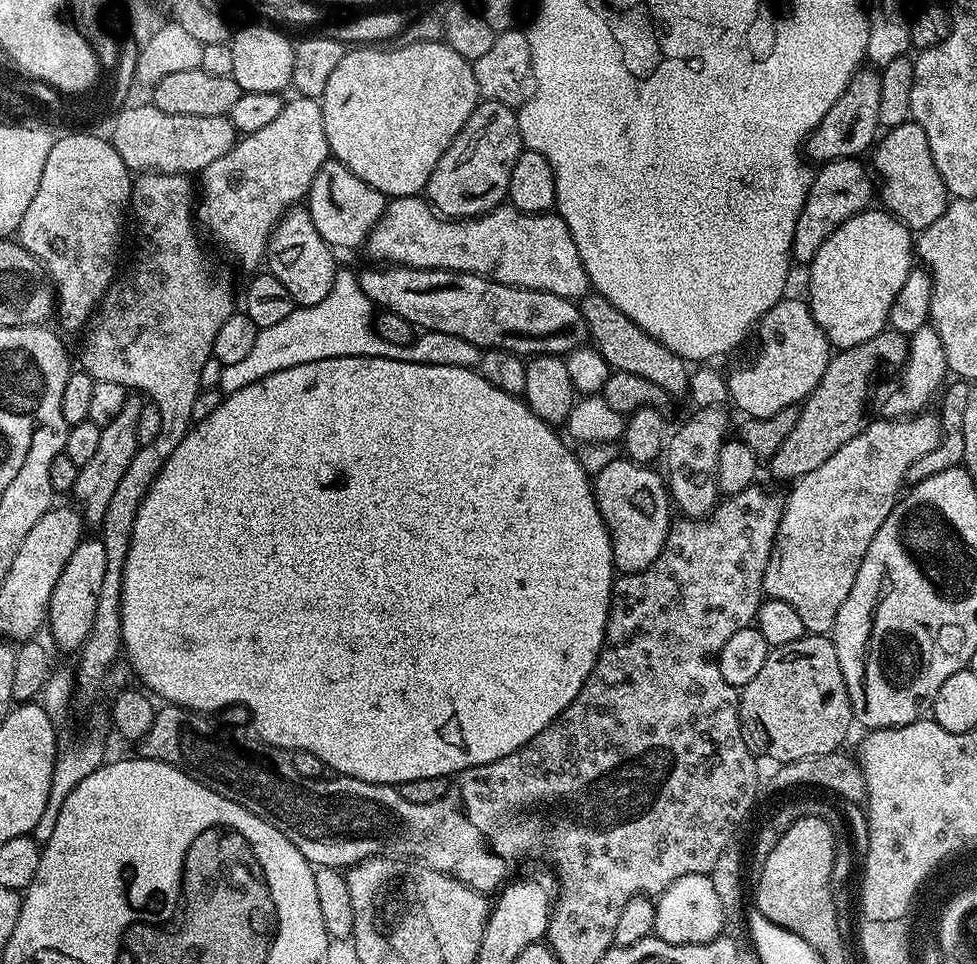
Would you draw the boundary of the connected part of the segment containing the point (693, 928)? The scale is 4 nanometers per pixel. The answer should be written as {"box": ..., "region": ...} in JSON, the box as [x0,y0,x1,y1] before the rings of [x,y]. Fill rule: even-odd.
{"box":[652,874,725,944],"region":[[[686,874],[655,897],[656,913],[652,931],[662,942],[671,944],[709,944],[725,931],[723,904],[708,874]]]}

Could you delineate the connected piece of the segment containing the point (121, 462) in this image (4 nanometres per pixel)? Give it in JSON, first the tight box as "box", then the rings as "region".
{"box":[72,395,145,526],"region":[[[129,395],[128,401],[124,403],[114,422],[101,427],[102,438],[98,441],[98,450],[90,457],[90,462],[86,462],[86,466],[82,466],[75,473],[76,485],[73,486],[72,492],[76,495],[75,503],[83,515],[85,525],[99,526],[104,521],[106,506],[110,506],[110,498],[114,495],[118,482],[122,482],[122,474],[126,474],[130,458],[134,458],[137,448],[141,447],[136,431],[138,414],[142,414],[144,406],[145,401],[139,395]]]}

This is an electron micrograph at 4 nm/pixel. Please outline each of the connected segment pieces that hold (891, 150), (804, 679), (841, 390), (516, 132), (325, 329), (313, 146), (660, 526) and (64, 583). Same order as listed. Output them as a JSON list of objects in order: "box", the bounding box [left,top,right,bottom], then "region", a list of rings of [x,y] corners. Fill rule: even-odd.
[{"box":[871,118,950,234],"region":[[[910,118],[897,128],[887,129],[875,141],[871,156],[871,167],[878,181],[878,200],[884,203],[881,205],[887,211],[898,217],[916,234],[926,226],[934,226],[934,222],[942,218],[950,203],[950,193],[946,182],[942,182],[942,174],[938,174],[934,154],[930,154],[930,141],[927,140],[926,130],[922,130],[922,126],[918,126],[915,120]]]},{"box":[740,634,854,762],"region":[[[805,634],[802,638],[798,638],[798,642],[786,642],[786,646],[771,649],[766,662],[762,662],[762,670],[758,670],[758,674],[754,674],[754,678],[750,678],[750,682],[744,685],[740,692],[740,729],[742,730],[742,738],[753,753],[761,754],[760,752],[765,752],[770,759],[776,760],[775,762],[801,760],[802,758],[835,752],[841,747],[840,743],[847,738],[848,731],[851,728],[854,728],[852,703],[850,702],[850,694],[846,690],[846,682],[842,678],[842,666],[838,666],[838,654],[835,646],[833,646],[831,639],[824,634]]]},{"box":[767,330,908,482],"region":[[[885,330],[879,332],[873,340],[862,342],[858,346],[839,349],[822,374],[822,382],[799,405],[798,422],[794,430],[786,434],[782,446],[767,461],[768,468],[776,480],[795,482],[801,476],[818,470],[826,458],[830,458],[850,438],[864,431],[868,416],[868,395],[872,392],[872,383],[883,372],[899,373],[908,357],[908,337],[900,332]]]},{"box":[426,99,524,220],"region":[[[481,99],[476,109],[466,118],[466,126],[454,138],[454,142],[442,154],[428,179],[426,199],[441,216],[450,220],[472,220],[476,216],[485,216],[490,210],[505,203],[510,186],[510,170],[520,157],[524,140],[520,137],[520,118],[510,106],[502,102]]]},{"box":[219,266,385,394],"region":[[[340,266],[336,269],[336,281],[330,294],[326,294],[322,302],[309,308],[293,307],[290,318],[282,318],[275,326],[260,329],[246,358],[234,362],[234,366],[224,366],[219,390],[224,394],[237,392],[242,386],[250,386],[250,382],[258,382],[278,370],[318,362],[322,358],[383,356],[385,352],[384,339],[376,333],[372,300],[362,294],[357,273]]]},{"box":[194,95,330,268],"region":[[[301,95],[295,99],[289,99],[282,114],[278,114],[278,118],[274,118],[274,122],[268,123],[263,130],[241,135],[229,152],[210,162],[210,166],[206,166],[198,176],[198,203],[194,210],[199,223],[209,224],[212,228],[228,228],[232,248],[240,255],[240,264],[244,268],[261,267],[276,223],[307,197],[314,174],[318,174],[318,170],[322,170],[330,158],[320,100]]]},{"box":[592,458,674,574],"region":[[[615,458],[600,472],[595,473],[592,480],[592,493],[596,496],[596,505],[604,519],[604,525],[612,539],[612,553],[616,563],[616,572],[627,574],[646,570],[662,554],[662,546],[672,528],[674,505],[670,499],[665,477],[655,472],[655,467],[639,464],[627,458]]]},{"box":[46,538,106,653],"region":[[[98,538],[88,539],[81,539],[74,554],[70,554],[70,562],[66,562],[66,570],[62,570],[58,582],[54,582],[46,621],[53,642],[72,653],[82,647],[90,634],[90,626],[94,626],[94,610],[98,610],[98,594],[102,591],[102,578],[106,574],[106,546]]]}]

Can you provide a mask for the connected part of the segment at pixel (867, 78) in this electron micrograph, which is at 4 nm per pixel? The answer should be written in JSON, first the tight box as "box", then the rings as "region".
{"box":[806,67,882,162],"region":[[[861,67],[846,86],[846,90],[837,98],[836,104],[830,106],[826,118],[813,130],[806,141],[806,156],[812,162],[829,160],[850,160],[860,158],[873,147],[881,131],[878,118],[878,105],[882,98],[882,82],[879,71],[871,67]]]}

